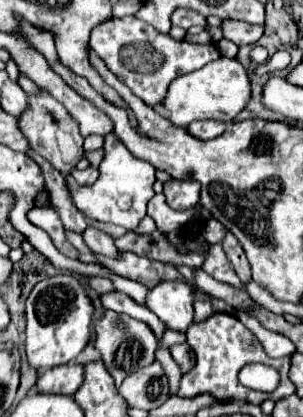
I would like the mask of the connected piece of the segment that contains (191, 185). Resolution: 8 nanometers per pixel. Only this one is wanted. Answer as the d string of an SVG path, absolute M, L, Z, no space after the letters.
M167 180L165 184L165 198L173 210L189 210L199 206L199 182L195 180Z

